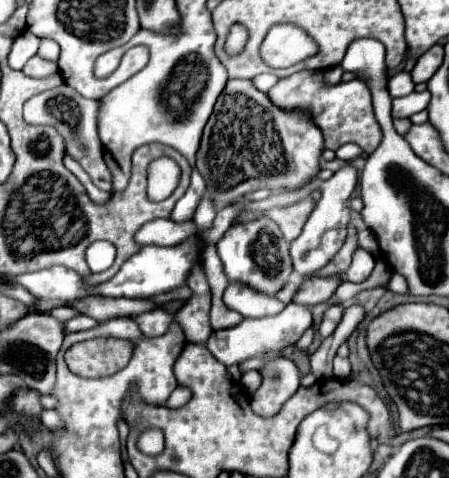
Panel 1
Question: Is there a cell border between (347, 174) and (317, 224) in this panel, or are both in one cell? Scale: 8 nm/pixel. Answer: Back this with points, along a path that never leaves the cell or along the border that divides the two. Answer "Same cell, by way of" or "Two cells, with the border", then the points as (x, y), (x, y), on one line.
Same cell, by way of (332, 199)

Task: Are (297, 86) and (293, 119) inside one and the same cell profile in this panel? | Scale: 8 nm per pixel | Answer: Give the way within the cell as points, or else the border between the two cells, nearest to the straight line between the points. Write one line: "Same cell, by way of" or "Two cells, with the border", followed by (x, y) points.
Two cells, with the border (267, 93), (267, 97), (276, 106), (284, 107), (284, 110), (308, 110), (308, 112), (311, 112), (313, 121), (322, 131), (325, 147)

